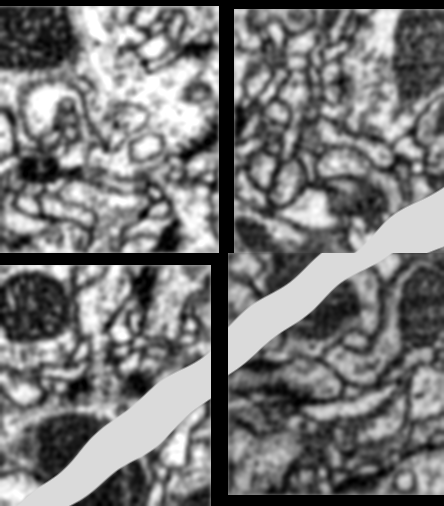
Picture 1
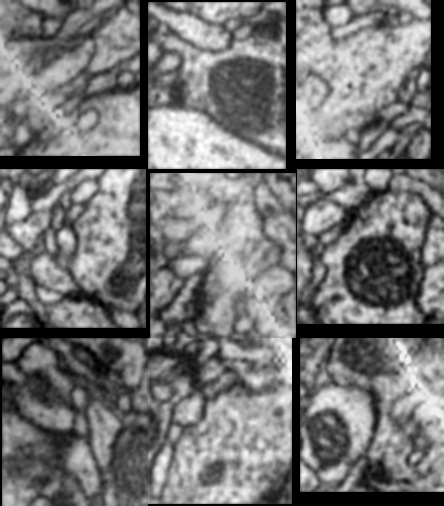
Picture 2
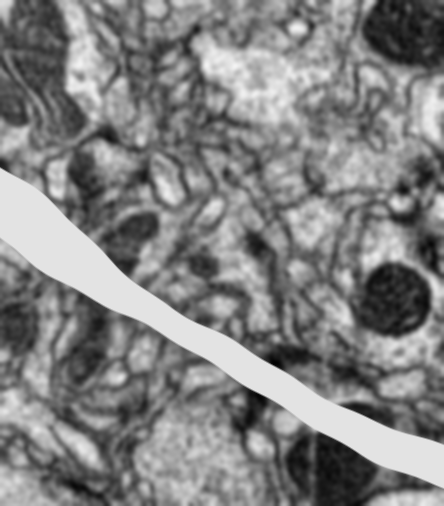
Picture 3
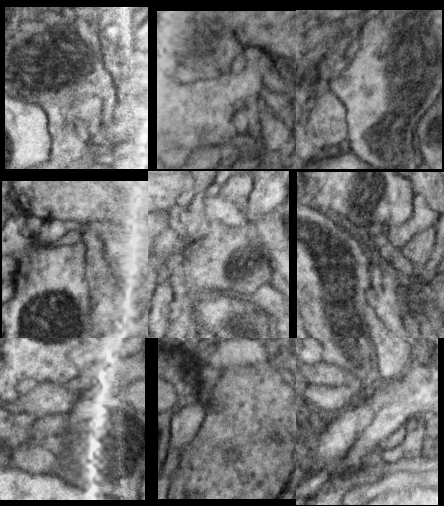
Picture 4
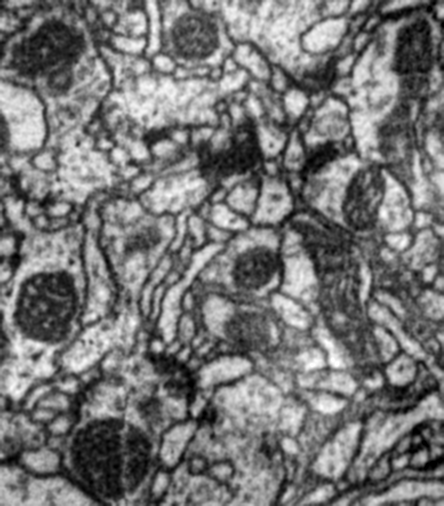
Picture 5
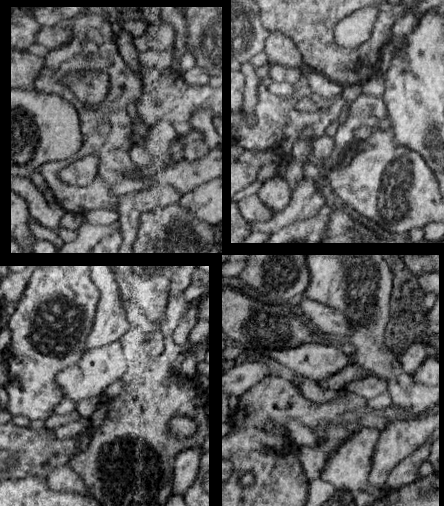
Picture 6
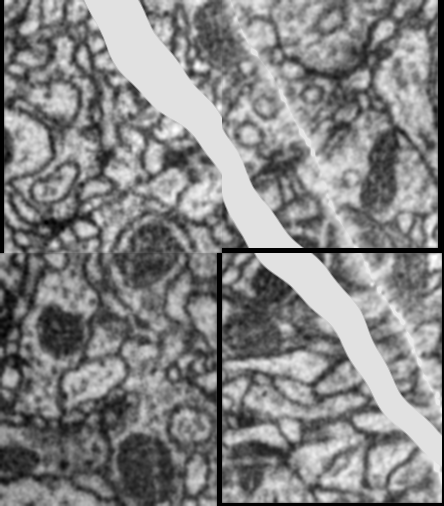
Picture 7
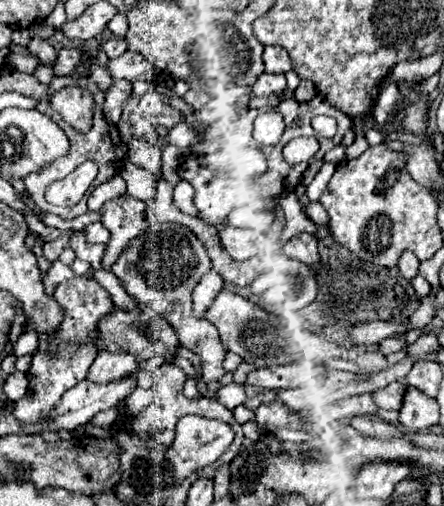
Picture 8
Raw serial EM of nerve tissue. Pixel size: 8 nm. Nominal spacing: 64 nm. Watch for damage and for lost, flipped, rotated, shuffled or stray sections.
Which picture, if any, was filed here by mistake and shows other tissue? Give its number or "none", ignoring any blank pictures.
none

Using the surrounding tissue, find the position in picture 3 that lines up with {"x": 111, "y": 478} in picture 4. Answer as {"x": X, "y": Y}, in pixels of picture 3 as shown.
{"x": 319, "y": 504}

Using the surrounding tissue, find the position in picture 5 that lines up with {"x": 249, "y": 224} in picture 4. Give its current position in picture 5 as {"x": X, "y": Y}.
{"x": 256, "y": 229}

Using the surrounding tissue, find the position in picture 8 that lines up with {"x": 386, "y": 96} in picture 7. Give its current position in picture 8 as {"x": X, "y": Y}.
{"x": 390, "y": 135}

